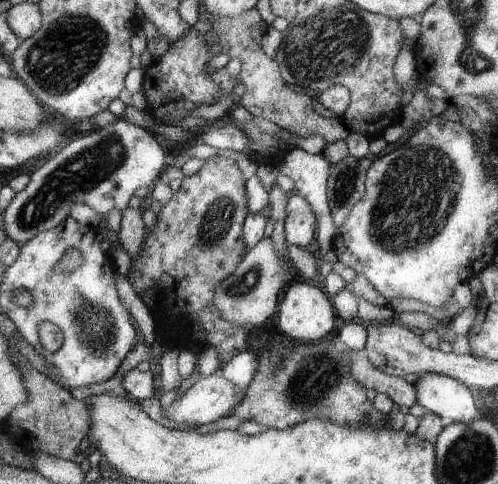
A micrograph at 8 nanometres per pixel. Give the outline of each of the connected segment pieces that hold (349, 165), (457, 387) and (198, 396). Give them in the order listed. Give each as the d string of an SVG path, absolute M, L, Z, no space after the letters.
M350 154L337 164L331 164L327 192L335 228L344 224L350 210L360 202L365 192L365 176L360 159Z
M428 372L422 374L413 386L416 390L417 404L423 406L428 413L436 414L436 416L453 423L470 424L474 420L480 402L474 398L471 389L458 380L442 374Z
M220 372L210 375L202 375L201 378L188 388L181 398L174 400L172 404L161 410L166 418L170 418L174 424L188 424L192 427L202 427L209 423L221 421L222 418L231 415L237 408L238 404L244 400L244 396L240 396L234 388L234 384L230 384L226 378L223 378Z

